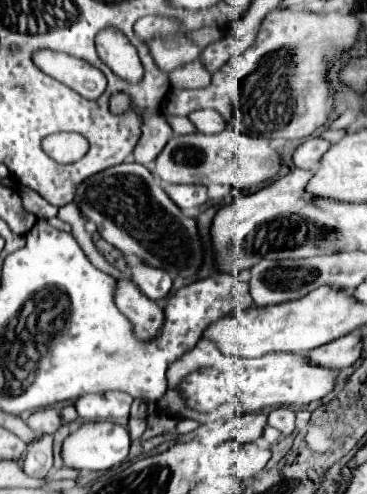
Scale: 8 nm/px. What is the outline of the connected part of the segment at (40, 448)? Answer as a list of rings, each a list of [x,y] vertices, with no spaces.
[[[43,435],[41,441],[27,447],[23,473],[29,477],[45,477],[53,467],[53,435]]]

